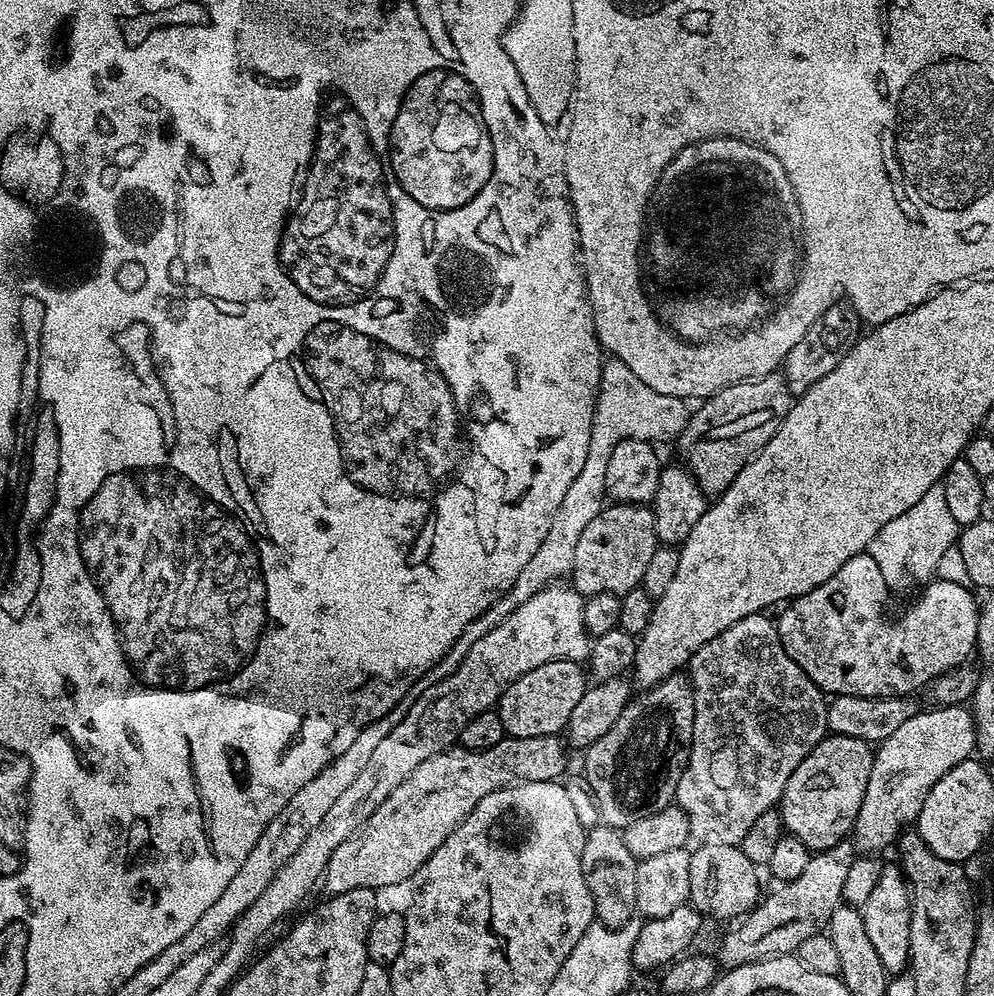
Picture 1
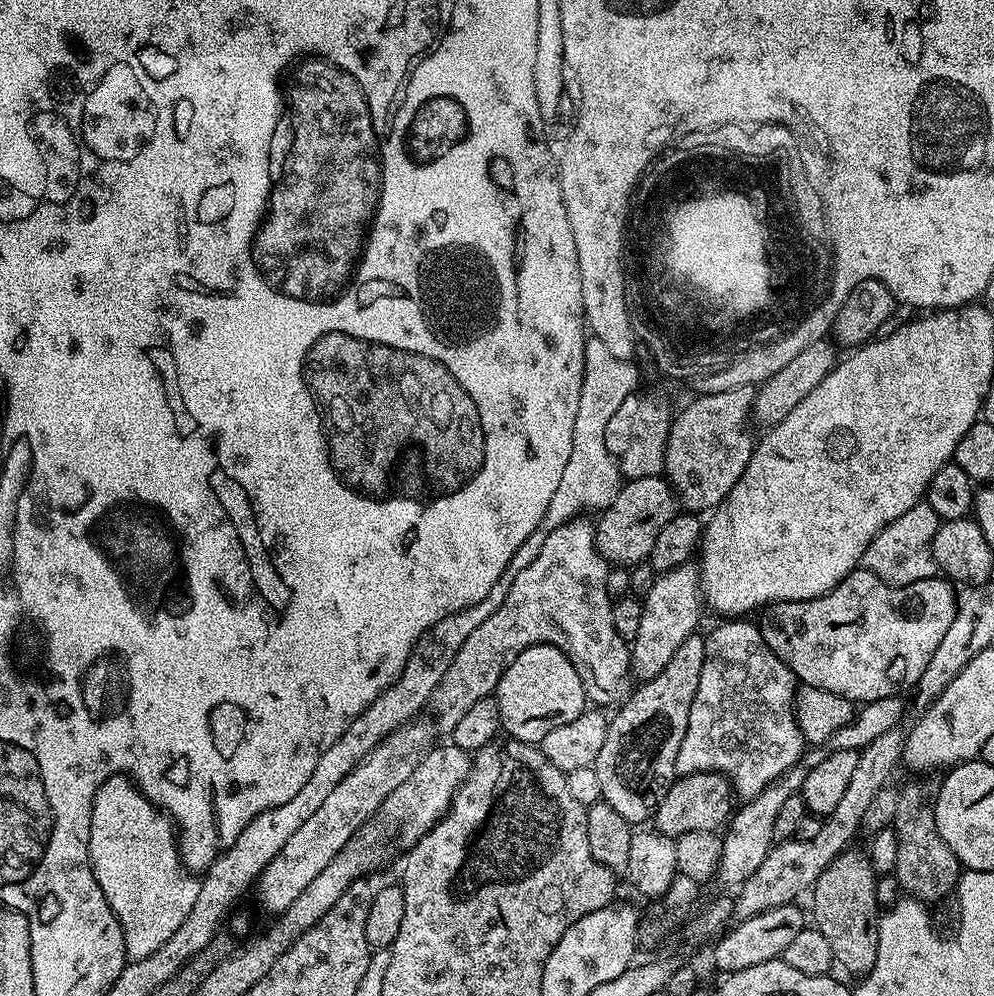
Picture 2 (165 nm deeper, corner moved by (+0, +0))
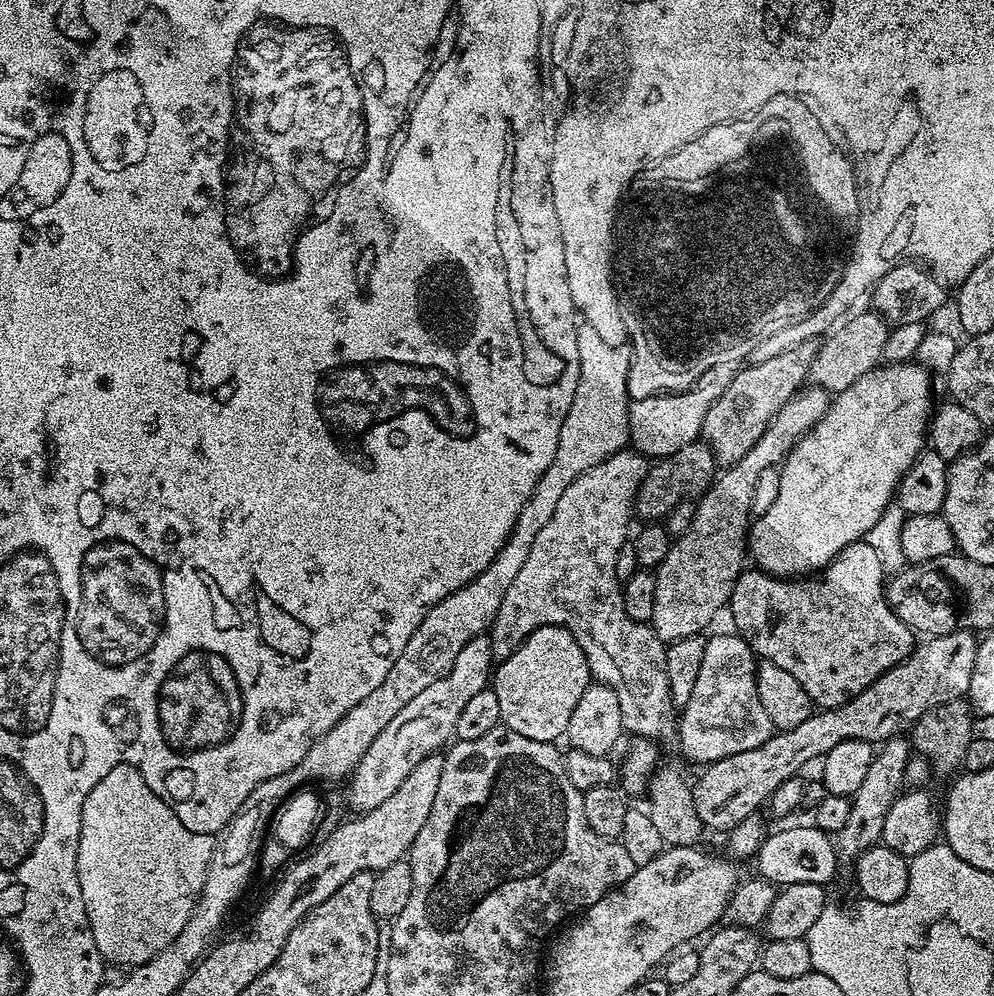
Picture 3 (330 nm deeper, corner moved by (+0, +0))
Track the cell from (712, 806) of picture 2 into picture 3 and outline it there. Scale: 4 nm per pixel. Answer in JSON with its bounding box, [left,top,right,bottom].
[692,630,977,833]

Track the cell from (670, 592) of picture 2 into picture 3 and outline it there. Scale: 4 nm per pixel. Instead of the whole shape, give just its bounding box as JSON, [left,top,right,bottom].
[650,386,830,642]

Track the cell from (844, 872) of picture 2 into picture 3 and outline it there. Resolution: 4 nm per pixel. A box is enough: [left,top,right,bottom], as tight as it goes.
[834,735,913,865]

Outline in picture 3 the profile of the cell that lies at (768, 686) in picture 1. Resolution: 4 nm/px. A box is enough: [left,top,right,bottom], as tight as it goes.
[678,635,774,766]

